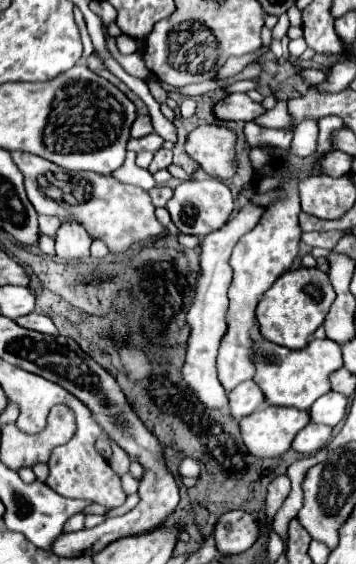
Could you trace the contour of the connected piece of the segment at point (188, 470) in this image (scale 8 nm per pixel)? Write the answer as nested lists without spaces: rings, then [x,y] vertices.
[[[185,458],[181,464],[179,464],[179,474],[181,476],[189,476],[189,478],[195,478],[199,474],[199,464],[191,458]]]

